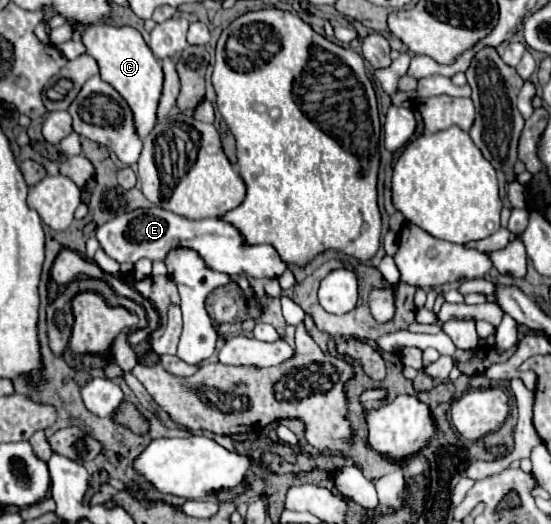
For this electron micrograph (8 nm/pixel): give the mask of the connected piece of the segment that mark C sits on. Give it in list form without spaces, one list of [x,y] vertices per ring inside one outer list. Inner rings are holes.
[[[98,22],[82,34],[82,44],[86,46],[86,54],[90,54],[98,62],[100,76],[108,84],[112,84],[120,92],[120,96],[130,104],[134,112],[136,132],[140,138],[146,138],[156,124],[156,108],[162,94],[164,74],[162,74],[160,62],[154,58],[142,34],[136,28],[126,24],[114,26],[114,24]]]

